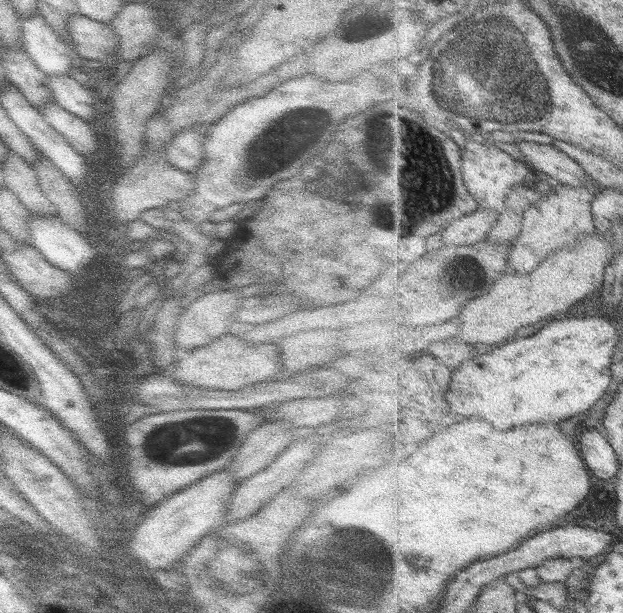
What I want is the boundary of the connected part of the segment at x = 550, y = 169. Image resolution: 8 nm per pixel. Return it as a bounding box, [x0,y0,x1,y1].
[515,139,602,192]

